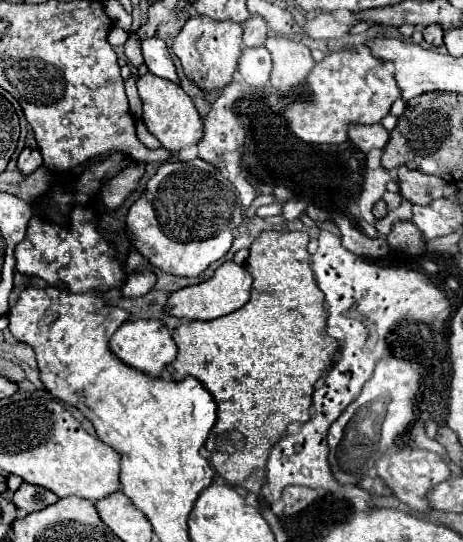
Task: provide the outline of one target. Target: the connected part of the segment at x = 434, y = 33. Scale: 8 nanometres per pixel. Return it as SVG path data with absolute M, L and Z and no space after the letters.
M427 25L423 29L423 37L427 43L439 47L439 45L443 45L443 27L441 25Z

